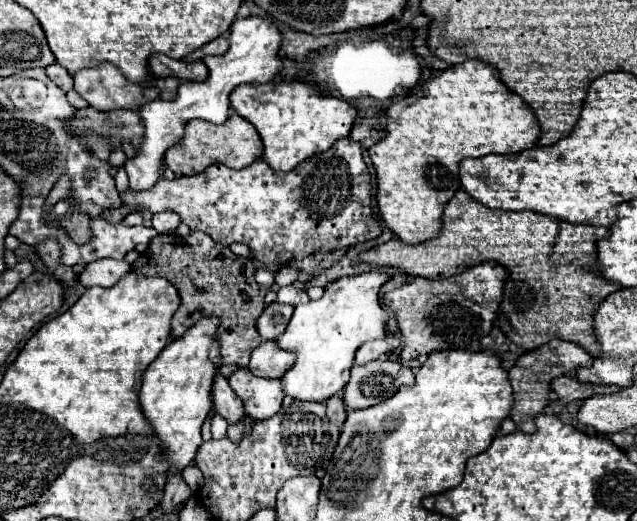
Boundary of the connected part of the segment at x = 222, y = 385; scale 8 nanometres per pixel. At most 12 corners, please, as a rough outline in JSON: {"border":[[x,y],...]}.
{"border":[[218,374],[212,388],[214,410],[238,424],[246,412],[228,380]]}

